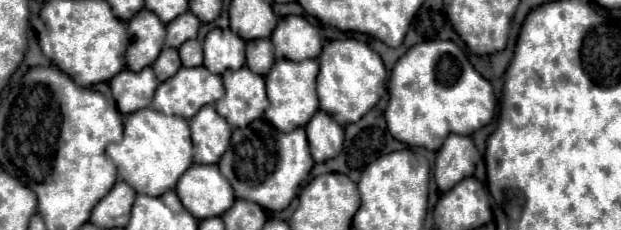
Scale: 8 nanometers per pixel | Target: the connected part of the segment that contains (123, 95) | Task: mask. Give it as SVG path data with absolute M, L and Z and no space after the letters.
M144 68L140 72L122 70L110 80L112 96L122 114L136 112L138 108L148 108L158 84L160 82L156 80L152 68Z

